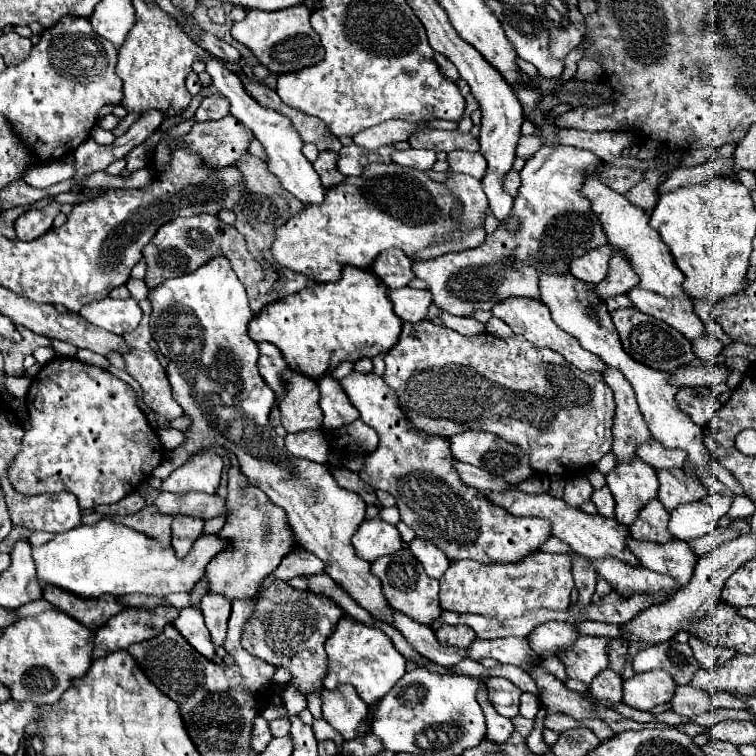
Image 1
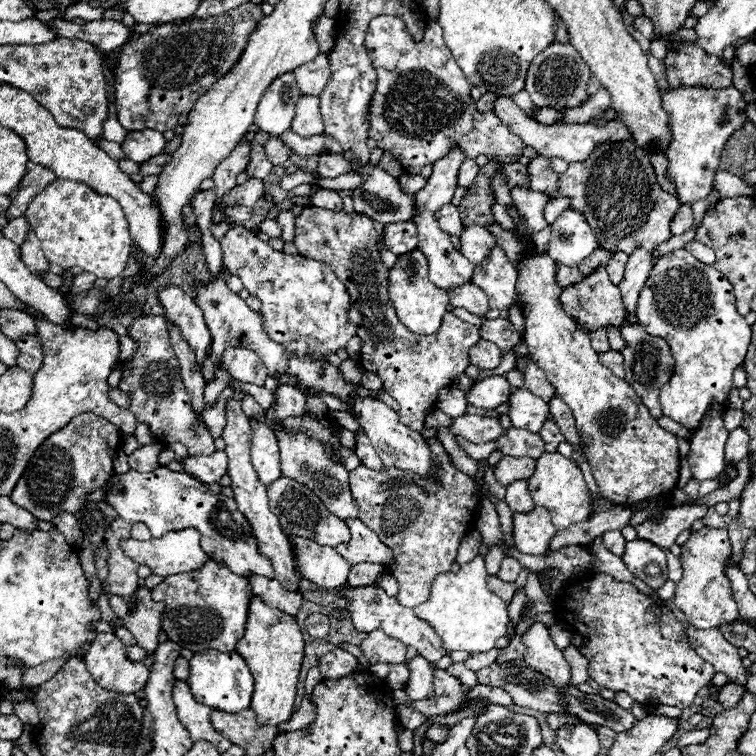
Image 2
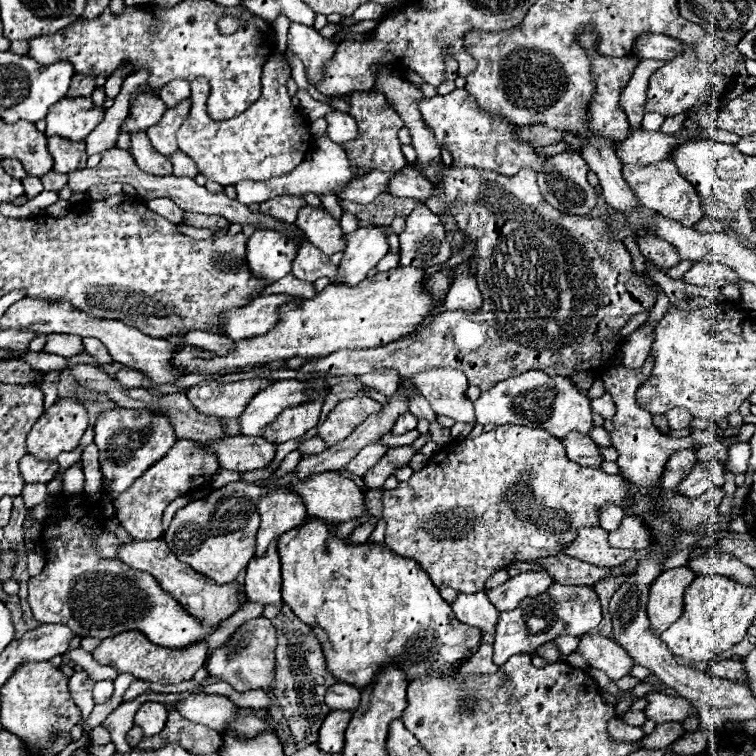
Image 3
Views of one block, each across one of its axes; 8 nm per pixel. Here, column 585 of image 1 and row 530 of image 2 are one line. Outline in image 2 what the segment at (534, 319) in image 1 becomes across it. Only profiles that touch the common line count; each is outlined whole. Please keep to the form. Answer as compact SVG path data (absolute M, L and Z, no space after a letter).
M346 518L344 522L350 530L350 542L340 544L336 548L338 554L342 554L352 566L360 562L376 562L382 566L390 566L390 548L386 548L370 528L366 528L358 518Z

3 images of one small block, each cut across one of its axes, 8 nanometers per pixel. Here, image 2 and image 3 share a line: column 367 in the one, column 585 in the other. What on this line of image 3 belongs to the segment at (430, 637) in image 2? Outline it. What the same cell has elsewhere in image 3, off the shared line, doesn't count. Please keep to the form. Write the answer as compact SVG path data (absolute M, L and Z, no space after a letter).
M554 583L547 592L520 600L518 608L514 608L512 612L500 612L494 640L494 662L504 664L510 656L520 652L532 654L540 644L558 636L582 636L596 628L600 620L600 600L590 586Z

